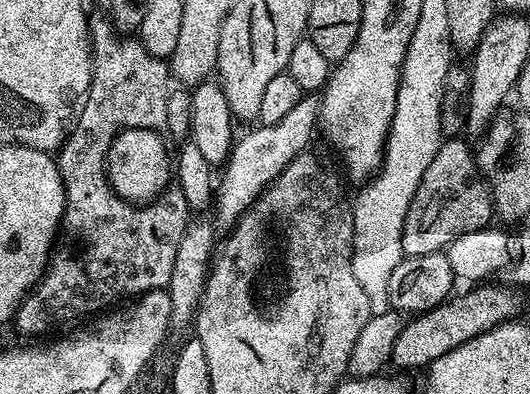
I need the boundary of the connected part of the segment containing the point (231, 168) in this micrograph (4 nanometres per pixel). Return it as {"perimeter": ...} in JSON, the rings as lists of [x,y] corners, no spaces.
{"perimeter":[[[316,95],[301,96],[300,101],[278,123],[257,124],[256,129],[235,140],[228,160],[222,166],[218,184],[214,189],[214,225],[217,230],[231,230],[236,220],[252,206],[256,196],[286,168],[297,154],[305,152],[312,141],[312,132],[318,129],[320,99]]]}

